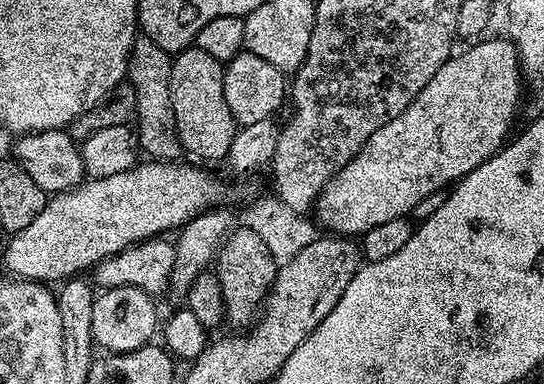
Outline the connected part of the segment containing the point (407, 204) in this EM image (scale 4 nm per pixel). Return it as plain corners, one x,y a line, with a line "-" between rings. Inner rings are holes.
509,38
485,39
475,42
473,44
475,47
468,48
463,55
455,54
444,65
440,65
440,69
436,69
436,77
432,77
432,81
428,81
428,85
424,85
424,89
420,89
420,93
412,101
412,105
408,105
408,109
404,109
404,113
400,113
400,117
392,117
392,121
388,121
378,129
366,142
364,149
360,149
358,156
352,161
348,161
348,165
344,165
344,169
340,169
340,173
330,180
328,186
319,195
316,204
319,219
317,219
317,222
322,227
323,225
326,226
327,229
325,230
327,232
333,233
335,236
361,237
365,235
368,229
376,229
376,225
384,225
387,221
407,218
411,214
413,207
424,200
424,197
443,190
447,185
457,183
468,173
472,173
472,169
484,165
484,161
491,159
497,151
501,151
506,146
512,135
510,122
518,115
518,102
522,99
522,91
524,95
522,67
518,64
518,51

